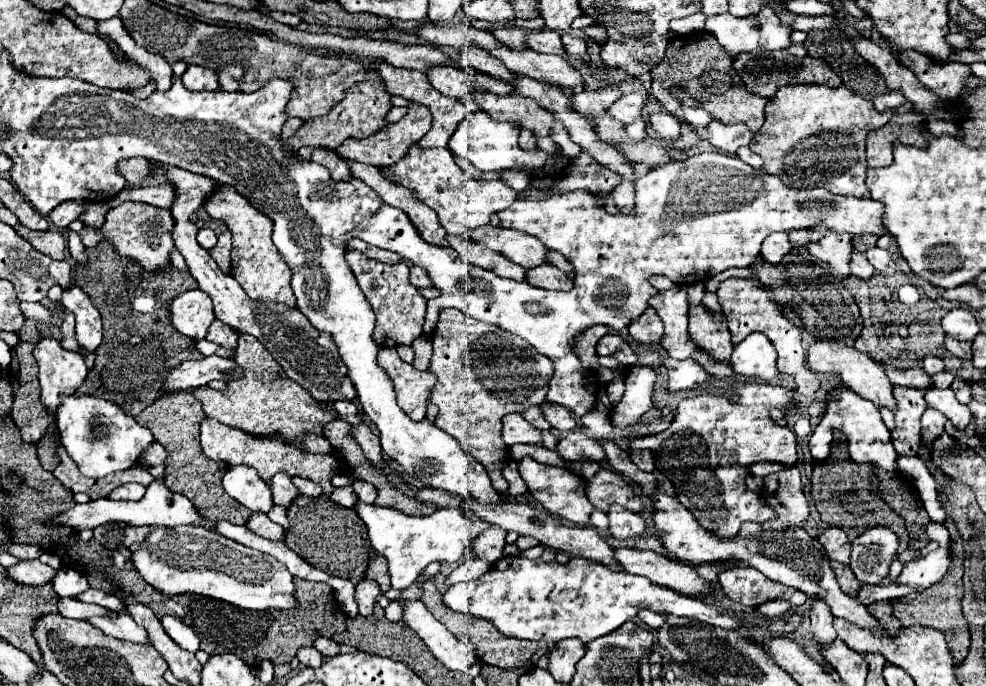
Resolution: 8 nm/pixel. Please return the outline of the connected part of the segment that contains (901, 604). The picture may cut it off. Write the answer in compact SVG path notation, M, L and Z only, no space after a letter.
M962 545L954 547L952 553L952 565L948 569L948 575L936 583L934 587L922 591L916 597L906 597L906 599L898 599L892 601L892 615L904 625L924 625L924 627L932 627L932 629L940 629L946 635L946 643L954 655L954 663L960 665L966 655L968 655L968 647L970 647L970 631L968 631L968 623L962 617L962 607L960 607L960 595L962 595L962 573L964 573L964 551Z

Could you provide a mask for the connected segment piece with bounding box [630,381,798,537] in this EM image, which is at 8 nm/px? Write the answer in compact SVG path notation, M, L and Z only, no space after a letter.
M732 381L732 387L738 395L738 401L734 403L728 397L720 397L714 393L696 395L692 399L686 399L678 405L676 417L670 423L666 431L660 435L640 437L630 443L630 449L650 449L654 455L654 465L658 471L662 471L674 485L678 501L698 519L702 527L712 531L720 537L732 537L740 531L740 525L745 521L764 523L776 517L772 509L766 507L766 501L762 495L752 493L744 485L744 479L750 475L750 465L756 461L774 461L782 463L786 467L796 465L796 435L786 425L774 425L770 419L768 407L784 409L788 405L788 399L792 399L792 393L784 387L774 387L768 383L756 383L756 381Z

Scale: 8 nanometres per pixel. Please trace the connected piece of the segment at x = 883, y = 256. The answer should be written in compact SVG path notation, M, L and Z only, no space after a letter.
M872 247L872 249L868 249L864 255L866 255L866 259L868 259L876 269L884 269L884 267L888 267L888 263L892 261L892 259L890 259L890 253L884 251L884 249L880 249L880 247Z

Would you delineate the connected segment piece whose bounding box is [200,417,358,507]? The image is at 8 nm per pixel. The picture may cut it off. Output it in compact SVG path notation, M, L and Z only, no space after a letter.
M206 417L202 423L200 423L200 445L202 445L202 451L208 459L212 461L224 461L228 465L248 465L248 467L254 467L258 471L258 475L270 483L270 479L284 471L288 475L300 475L300 477L308 477L312 479L314 483L318 483L324 491L324 495L328 495L334 503L338 505L344 505L344 507L354 507L356 501L358 501L358 495L354 493L352 487L332 487L330 479L338 473L346 473L348 467L346 463L342 463L338 457L334 455L314 455L314 453L308 453L308 451L302 451L294 445L280 445L278 441L272 441L272 439L264 439L264 437L252 437L240 429L232 429L228 425L222 425L220 421L216 419L210 419Z

